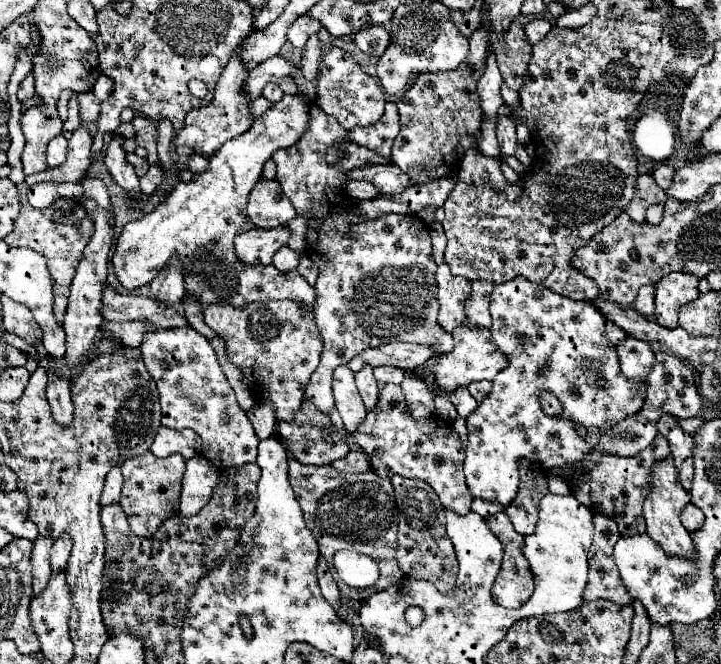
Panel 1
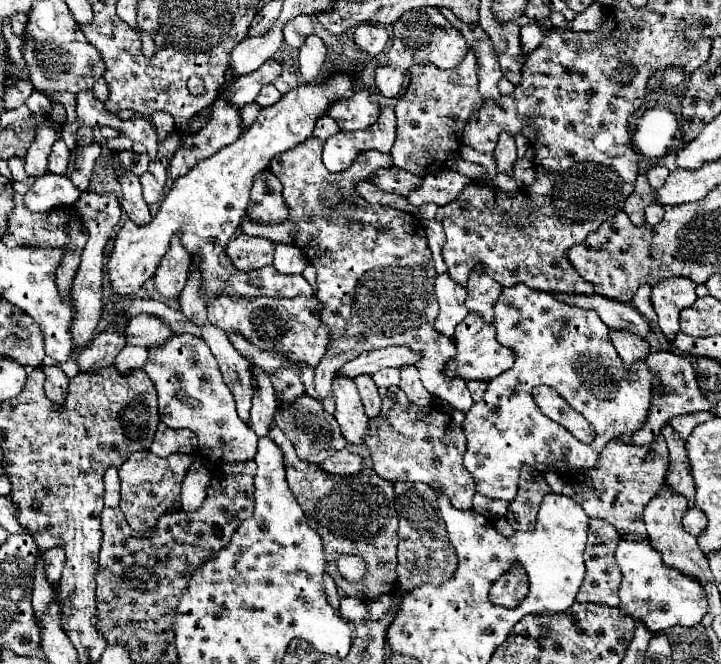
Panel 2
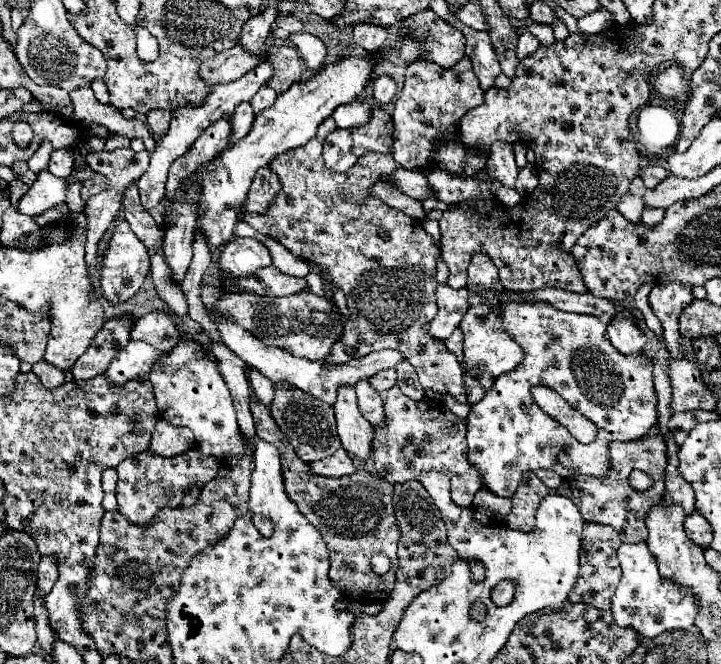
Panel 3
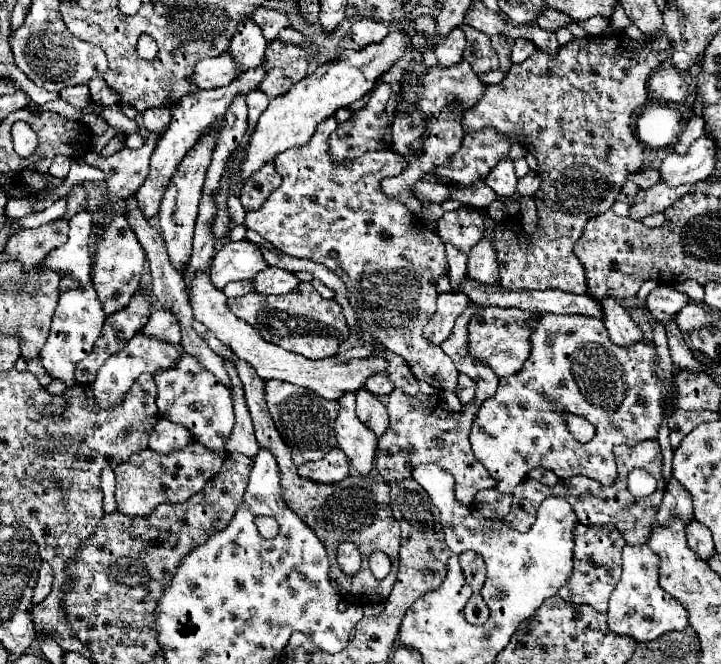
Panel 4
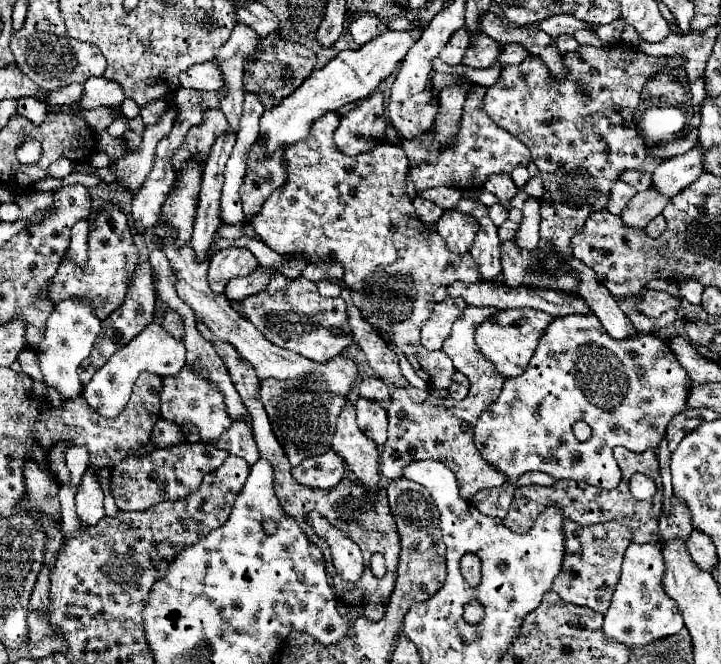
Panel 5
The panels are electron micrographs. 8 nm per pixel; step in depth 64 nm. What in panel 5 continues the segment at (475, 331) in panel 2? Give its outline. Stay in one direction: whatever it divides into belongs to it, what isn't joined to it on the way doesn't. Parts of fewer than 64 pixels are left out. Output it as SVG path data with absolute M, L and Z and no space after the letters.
M518 308L518 310L498 310L496 314L492 314L492 318L480 322L476 326L474 338L478 344L478 350L496 366L496 370L502 376L518 376L526 370L538 338L542 336L542 330L546 330L546 326L550 324L550 320L554 320L554 316L546 314L546 312L538 312L538 310L530 310L530 308Z

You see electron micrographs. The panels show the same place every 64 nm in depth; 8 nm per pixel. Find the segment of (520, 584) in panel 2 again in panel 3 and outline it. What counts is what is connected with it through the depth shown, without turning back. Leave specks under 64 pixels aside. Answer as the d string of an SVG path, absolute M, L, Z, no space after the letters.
M502 580L492 590L492 602L496 606L508 606L514 600L514 592L516 592L514 582L512 580Z

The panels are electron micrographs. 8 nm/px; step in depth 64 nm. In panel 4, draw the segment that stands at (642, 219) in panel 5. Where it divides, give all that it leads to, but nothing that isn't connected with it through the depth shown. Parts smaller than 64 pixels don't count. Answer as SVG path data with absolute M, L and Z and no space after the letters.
M658 182L650 190L640 190L638 198L634 198L634 214L630 218L642 220L644 216L650 216L654 212L662 212L668 206L672 206L682 196L690 194L696 188L696 184L680 184L680 186L668 186L666 182Z

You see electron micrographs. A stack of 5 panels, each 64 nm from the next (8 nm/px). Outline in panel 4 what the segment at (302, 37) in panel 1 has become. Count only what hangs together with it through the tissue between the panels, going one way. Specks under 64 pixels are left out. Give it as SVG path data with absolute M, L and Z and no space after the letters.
M258 8L254 14L252 14L252 20L258 22L268 38L270 40L276 40L278 34L284 30L284 28L290 28L290 20L286 14L282 12L276 12L276 10L268 10L268 8Z

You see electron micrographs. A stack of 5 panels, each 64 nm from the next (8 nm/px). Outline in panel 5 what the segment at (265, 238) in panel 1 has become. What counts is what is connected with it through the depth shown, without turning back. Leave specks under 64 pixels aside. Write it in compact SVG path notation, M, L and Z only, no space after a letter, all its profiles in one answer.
M226 248L210 258L208 282L214 292L224 292L228 280L238 276L250 276L254 270L258 270L258 260L250 250Z

